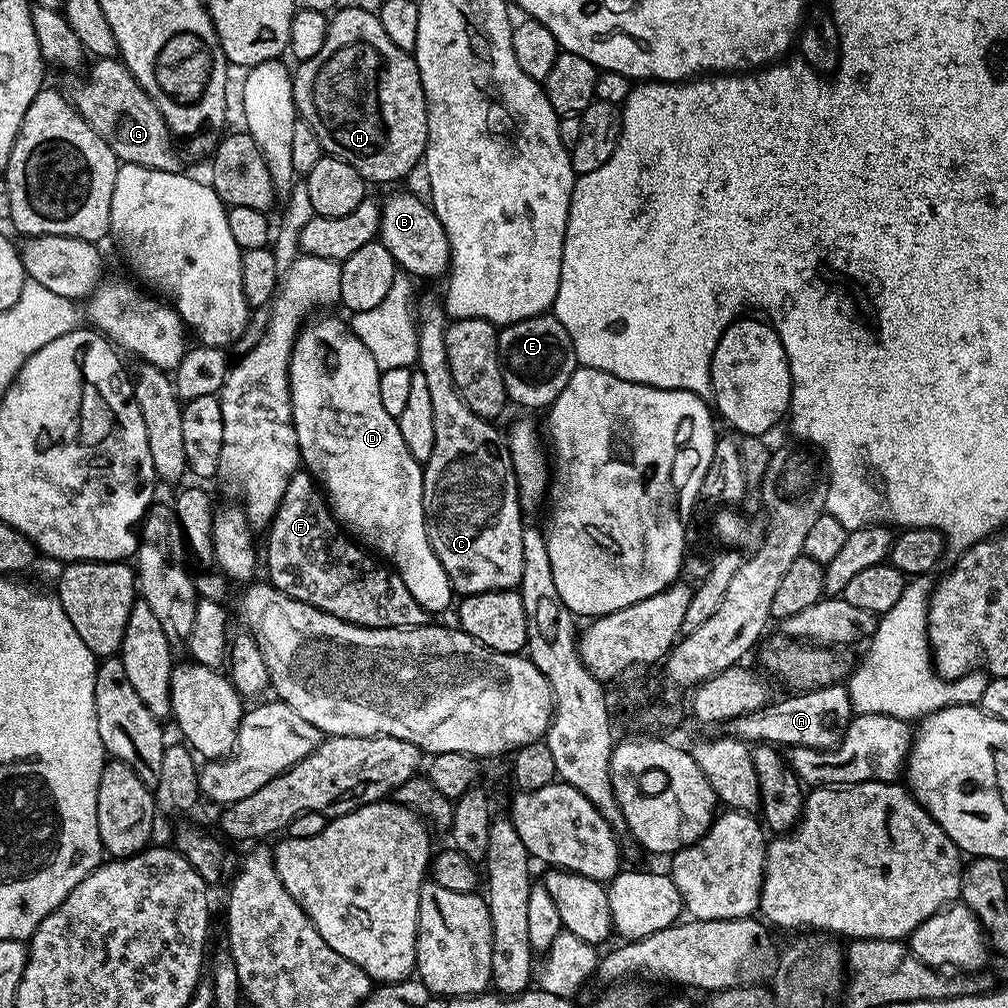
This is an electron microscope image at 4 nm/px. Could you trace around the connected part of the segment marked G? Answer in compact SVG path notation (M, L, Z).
M100 58L95 61L96 65L88 72L88 77L76 88L76 93L71 93L70 99L76 108L94 126L94 130L114 150L117 160L125 164L137 164L147 168L157 168L163 172L173 171L177 167L176 156L172 153L173 137L170 135L166 122L150 98L146 90L130 74L130 70L125 66L124 61L119 58Z

